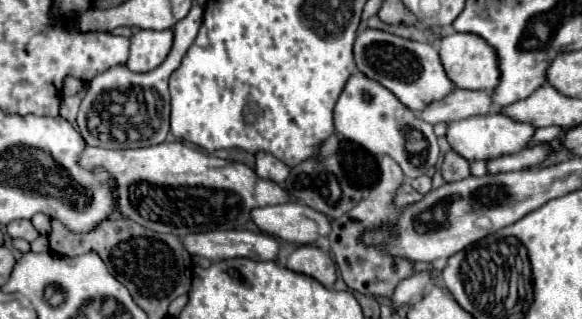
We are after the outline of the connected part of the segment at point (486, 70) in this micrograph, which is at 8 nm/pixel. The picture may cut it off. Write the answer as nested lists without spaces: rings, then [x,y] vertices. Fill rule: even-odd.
[[[469,33],[445,35],[439,43],[439,55],[445,67],[445,73],[449,75],[455,87],[471,89],[471,91],[493,91],[497,87],[499,83],[497,57],[495,57],[495,51],[481,37],[469,35]]]

